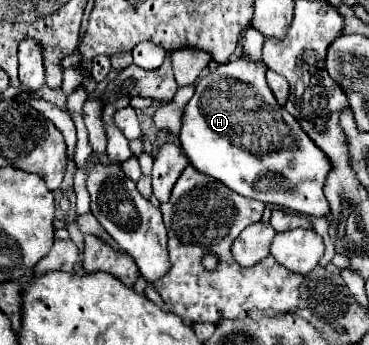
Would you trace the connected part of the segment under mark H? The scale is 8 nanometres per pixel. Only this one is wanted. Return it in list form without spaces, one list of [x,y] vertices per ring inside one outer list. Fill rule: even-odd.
[[[240,56],[202,76],[196,84],[194,96],[182,112],[180,148],[198,172],[226,184],[240,196],[254,198],[264,204],[278,204],[306,216],[328,216],[330,208],[322,188],[330,172],[330,162],[306,132],[302,132],[298,120],[294,120],[294,116],[276,102],[270,86],[266,84],[266,70],[268,68],[264,64],[256,64],[246,56]]]

